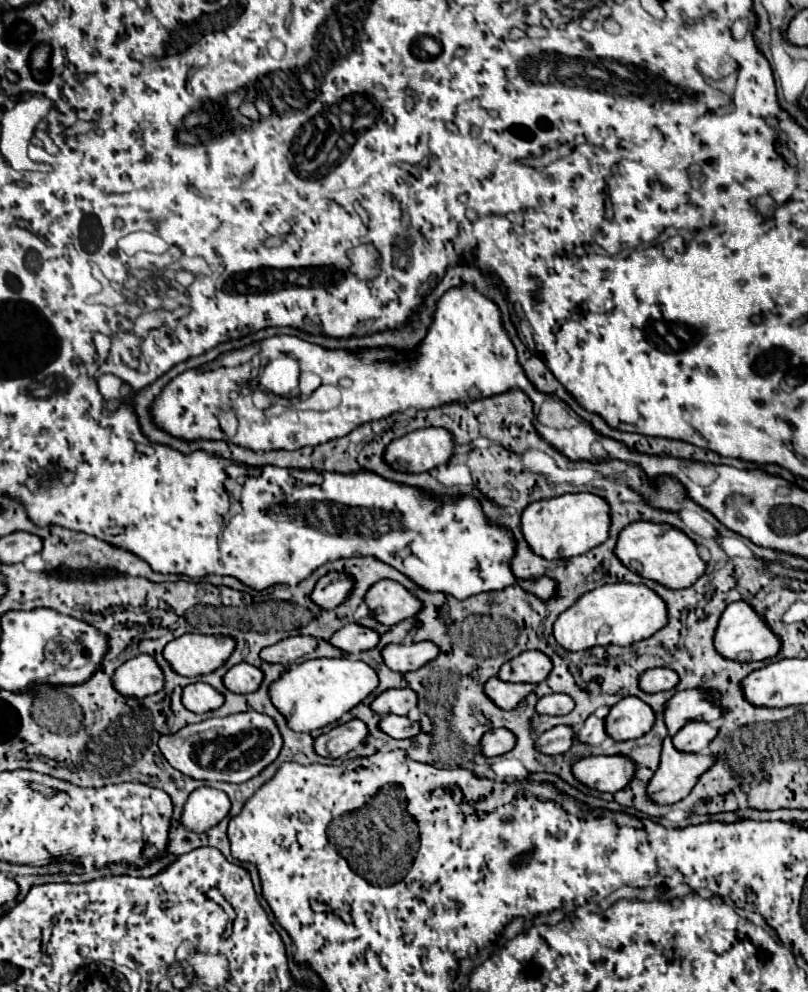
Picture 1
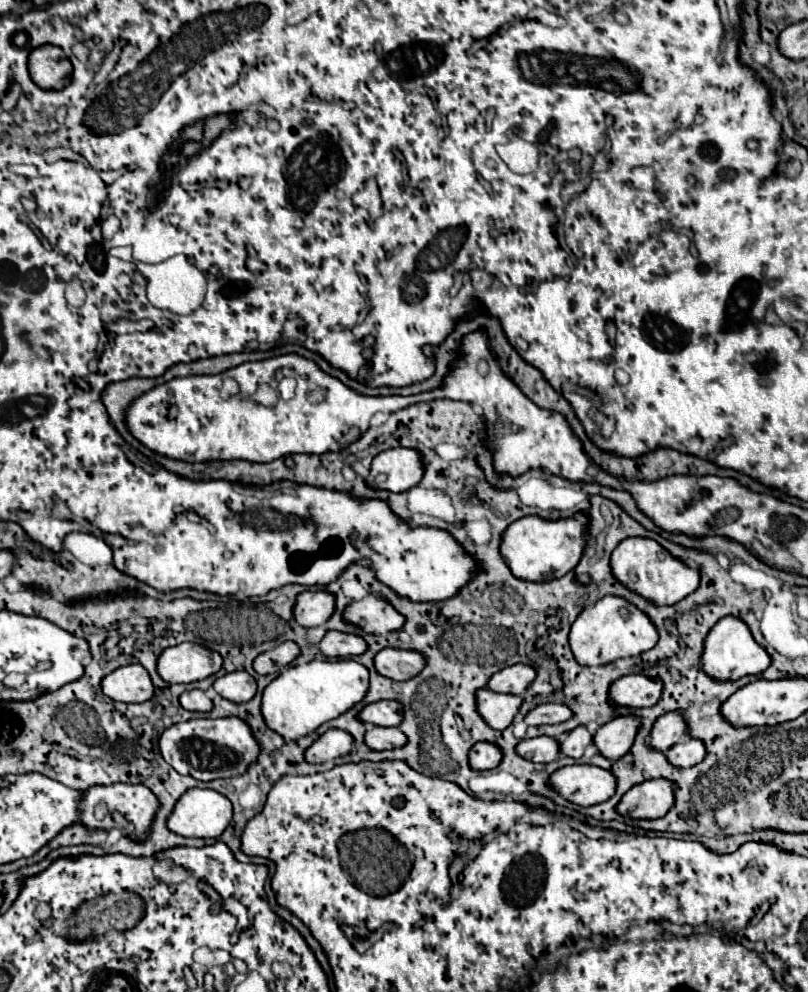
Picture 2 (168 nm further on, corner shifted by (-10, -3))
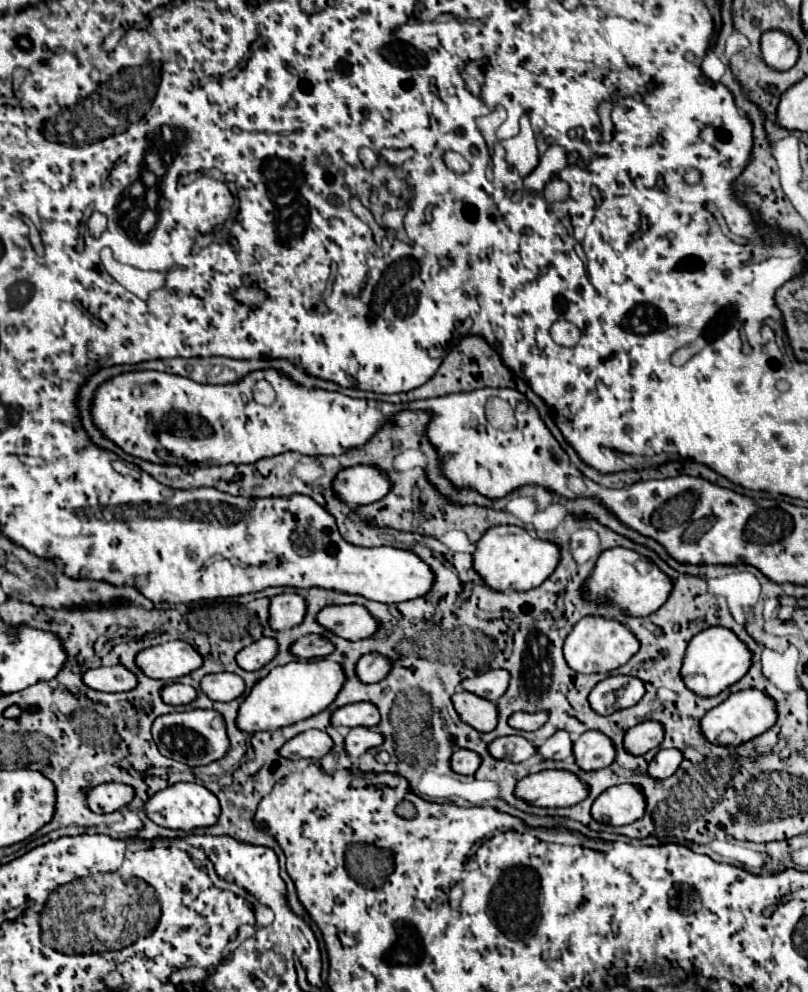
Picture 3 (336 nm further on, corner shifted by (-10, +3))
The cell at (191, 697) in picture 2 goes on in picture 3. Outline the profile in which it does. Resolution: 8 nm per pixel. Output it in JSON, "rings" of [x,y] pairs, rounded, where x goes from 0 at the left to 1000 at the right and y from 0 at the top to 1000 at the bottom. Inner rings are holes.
{"rings":[[[208,690],[200,694],[198,702],[205,710],[220,712],[220,710],[235,710],[243,704],[243,696],[238,692],[228,692],[228,690]]]}

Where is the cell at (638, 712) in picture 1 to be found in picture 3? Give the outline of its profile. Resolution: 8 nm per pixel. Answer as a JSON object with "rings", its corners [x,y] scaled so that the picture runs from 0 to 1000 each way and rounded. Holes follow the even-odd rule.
{"rings":[[[730,736],[710,746],[708,760],[710,760],[710,768],[718,776],[733,778],[733,776],[743,776],[743,774],[750,774],[757,770],[760,752],[757,752],[755,744],[750,744],[748,740]]]}

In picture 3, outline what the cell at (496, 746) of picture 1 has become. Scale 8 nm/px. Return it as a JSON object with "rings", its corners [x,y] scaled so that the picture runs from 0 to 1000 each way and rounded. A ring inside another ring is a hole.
{"rings":[[[564,756],[557,764],[559,778],[572,780],[572,782],[587,780],[592,776],[592,772],[594,772],[594,764],[592,764],[592,760],[587,760],[582,756]]]}

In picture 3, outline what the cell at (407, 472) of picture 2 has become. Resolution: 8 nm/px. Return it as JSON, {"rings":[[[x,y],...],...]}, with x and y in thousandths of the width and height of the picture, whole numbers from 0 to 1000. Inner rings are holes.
{"rings":[[[436,470],[421,474],[411,484],[411,496],[431,510],[450,510],[475,502],[483,494],[480,482],[463,470]]]}

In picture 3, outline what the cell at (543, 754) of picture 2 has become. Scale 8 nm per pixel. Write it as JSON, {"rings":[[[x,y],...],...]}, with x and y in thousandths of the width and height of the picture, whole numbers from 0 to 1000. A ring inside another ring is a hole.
{"rings":[[[626,742],[626,744],[609,746],[604,750],[604,758],[614,766],[624,764],[629,768],[646,768],[663,760],[663,752],[646,742]]]}

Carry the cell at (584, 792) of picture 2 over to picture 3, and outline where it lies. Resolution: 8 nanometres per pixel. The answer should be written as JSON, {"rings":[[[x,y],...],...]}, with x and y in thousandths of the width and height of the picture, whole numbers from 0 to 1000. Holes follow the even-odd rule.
{"rings":[[[671,776],[641,786],[636,800],[656,813],[698,815],[725,804],[725,790],[700,776]]]}

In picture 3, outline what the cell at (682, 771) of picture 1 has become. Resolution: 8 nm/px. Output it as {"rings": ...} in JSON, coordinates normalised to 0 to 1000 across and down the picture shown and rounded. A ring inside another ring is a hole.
{"rings":[[[765,790],[748,796],[733,810],[730,823],[738,829],[772,833],[790,827],[797,821],[797,804],[795,796],[782,790]]]}

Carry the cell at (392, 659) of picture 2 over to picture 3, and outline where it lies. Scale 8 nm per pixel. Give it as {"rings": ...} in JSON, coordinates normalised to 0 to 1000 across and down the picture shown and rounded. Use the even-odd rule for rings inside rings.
{"rings":[[[450,659],[441,667],[441,681],[450,690],[470,688],[480,677],[483,677],[483,667],[478,667],[478,663],[473,663],[470,659]]]}

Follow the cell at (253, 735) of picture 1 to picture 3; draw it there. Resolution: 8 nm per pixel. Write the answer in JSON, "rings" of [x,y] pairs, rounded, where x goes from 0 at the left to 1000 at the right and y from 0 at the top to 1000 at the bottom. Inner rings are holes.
{"rings":[[[233,716],[196,722],[188,730],[188,744],[200,762],[233,772],[255,772],[275,764],[282,756],[280,730],[267,716]]]}

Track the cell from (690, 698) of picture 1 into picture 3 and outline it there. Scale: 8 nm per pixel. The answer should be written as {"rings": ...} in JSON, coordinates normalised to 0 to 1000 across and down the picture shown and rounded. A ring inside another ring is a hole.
{"rings":[[[795,728],[772,740],[772,756],[785,762],[800,760],[802,756],[812,754],[819,744],[822,736],[819,732],[814,732],[814,728]]]}

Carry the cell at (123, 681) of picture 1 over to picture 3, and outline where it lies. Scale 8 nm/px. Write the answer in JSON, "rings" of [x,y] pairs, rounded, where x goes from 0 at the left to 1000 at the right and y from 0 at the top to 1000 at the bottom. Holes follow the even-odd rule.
{"rings":[[[153,671],[111,673],[101,679],[101,688],[121,698],[156,698],[168,692],[166,679],[161,679]]]}

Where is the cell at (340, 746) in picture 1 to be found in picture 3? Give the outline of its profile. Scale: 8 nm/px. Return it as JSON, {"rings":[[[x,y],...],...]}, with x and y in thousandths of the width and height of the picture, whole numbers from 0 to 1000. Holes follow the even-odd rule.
{"rings":[[[379,736],[364,744],[359,744],[344,760],[359,766],[396,766],[403,762],[411,754],[411,746],[406,740],[399,740],[396,736]]]}

